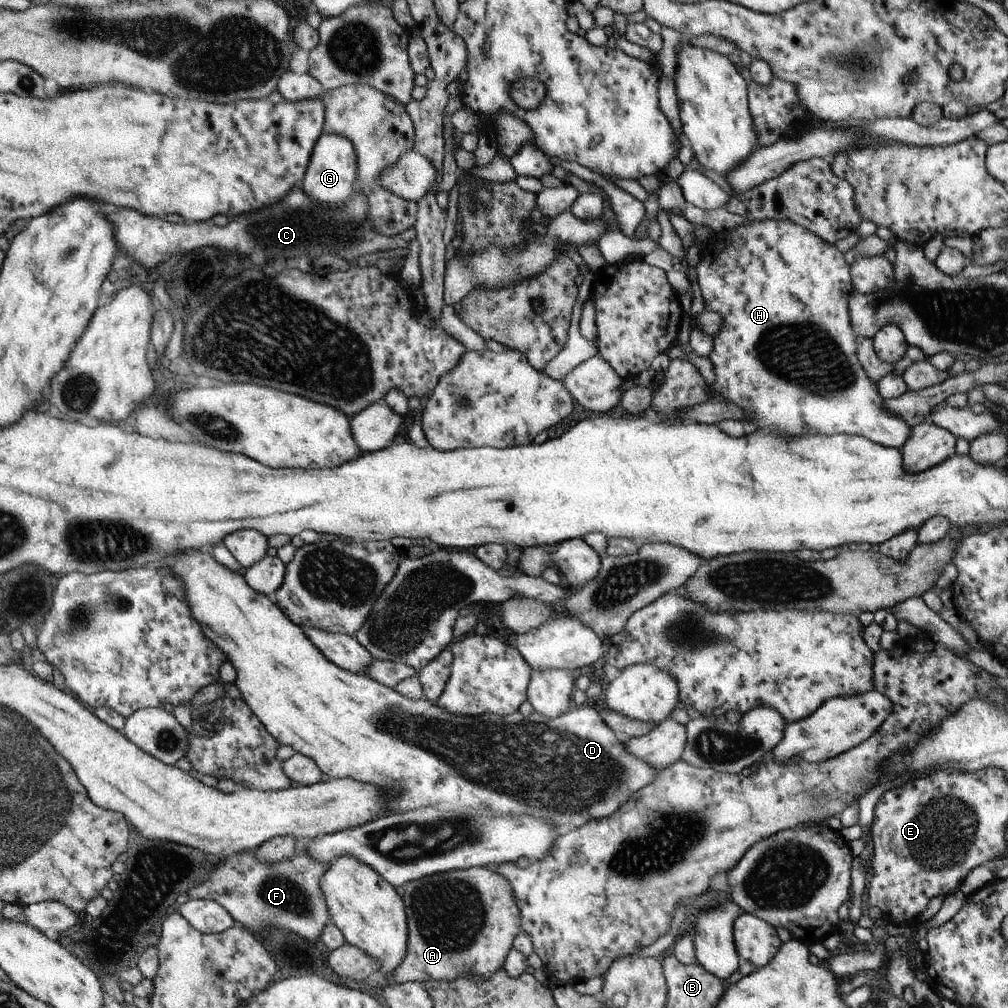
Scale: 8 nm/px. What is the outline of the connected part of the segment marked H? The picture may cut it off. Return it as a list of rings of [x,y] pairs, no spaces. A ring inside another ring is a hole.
[[[752,221],[750,224],[732,229],[724,234],[720,234],[714,244],[707,240],[700,252],[700,261],[695,266],[697,271],[697,282],[703,294],[704,309],[721,314],[724,319],[722,330],[713,336],[714,346],[709,358],[714,365],[716,380],[708,386],[717,394],[721,394],[726,402],[733,402],[745,412],[745,420],[742,421],[749,430],[770,429],[780,431],[785,435],[796,434],[859,434],[881,444],[885,447],[901,449],[909,439],[911,428],[897,416],[888,412],[883,406],[884,400],[877,391],[877,383],[872,383],[864,372],[858,360],[857,347],[859,338],[854,332],[849,317],[848,301],[854,294],[851,283],[850,267],[844,260],[844,255],[836,249],[834,245],[822,240],[819,236],[805,229],[802,225],[794,224],[790,221]],[[810,344],[810,362],[802,360],[800,356],[800,346]]]

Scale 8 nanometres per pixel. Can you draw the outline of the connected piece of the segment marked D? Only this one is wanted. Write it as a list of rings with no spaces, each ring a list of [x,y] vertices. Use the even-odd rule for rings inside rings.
[[[192,550],[190,554],[181,554],[174,557],[171,572],[178,580],[181,580],[186,604],[189,605],[190,614],[193,619],[202,626],[202,632],[226,655],[227,660],[236,668],[236,680],[234,684],[240,690],[242,700],[246,701],[253,712],[262,721],[262,724],[269,730],[270,734],[282,745],[292,746],[297,753],[310,757],[321,771],[331,776],[332,779],[353,778],[357,781],[376,783],[379,787],[398,787],[406,784],[406,792],[389,805],[391,814],[396,811],[412,811],[424,806],[434,806],[442,808],[440,811],[462,813],[470,810],[482,810],[482,808],[492,808],[496,814],[506,816],[506,814],[534,814],[540,818],[550,818],[554,820],[559,828],[559,832],[566,834],[589,822],[590,819],[601,819],[614,814],[621,809],[621,806],[631,799],[635,791],[644,788],[645,783],[649,783],[657,772],[648,763],[640,760],[637,756],[631,755],[622,744],[622,739],[607,725],[595,703],[573,706],[566,714],[555,719],[539,715],[536,711],[528,716],[523,716],[520,712],[512,715],[500,716],[486,714],[475,717],[465,717],[462,715],[451,715],[445,709],[441,709],[435,702],[424,699],[411,699],[402,696],[396,689],[388,685],[380,684],[366,675],[357,675],[335,665],[328,660],[325,654],[307,637],[301,626],[295,625],[281,611],[278,604],[271,602],[266,595],[256,592],[250,588],[245,575],[233,571],[230,567],[219,563],[210,552]]]

